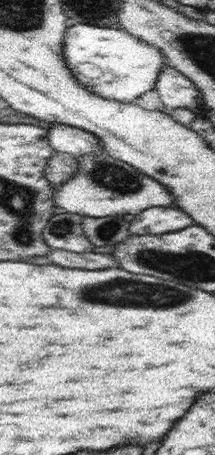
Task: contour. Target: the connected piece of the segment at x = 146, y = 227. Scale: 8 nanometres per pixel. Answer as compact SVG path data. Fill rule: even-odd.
M150 207L135 215L130 221L129 234L156 235L166 232L181 231L183 228L194 225L195 222L179 208Z

